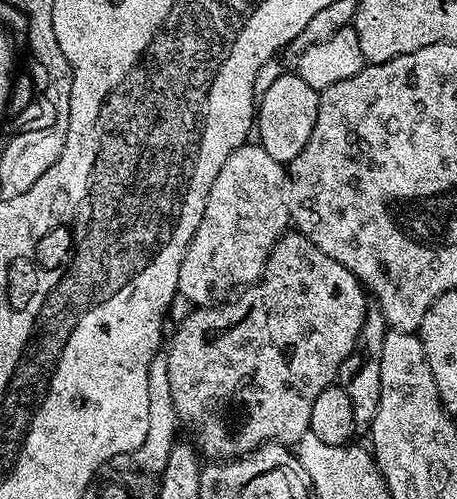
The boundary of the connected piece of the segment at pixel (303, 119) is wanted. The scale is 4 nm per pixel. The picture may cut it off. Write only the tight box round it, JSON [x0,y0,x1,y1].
[257,72,320,164]

